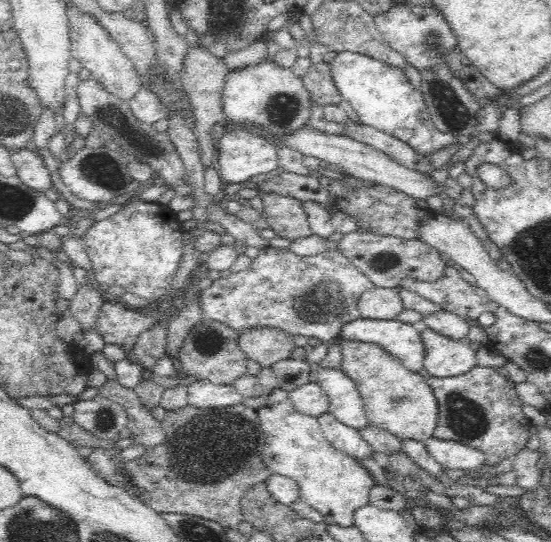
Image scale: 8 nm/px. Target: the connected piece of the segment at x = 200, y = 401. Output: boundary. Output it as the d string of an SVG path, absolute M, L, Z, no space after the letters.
M195 379L187 388L187 405L195 408L224 408L239 405L244 398L234 384L217 385L209 380Z

